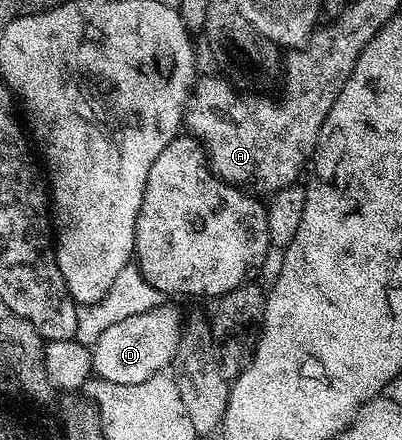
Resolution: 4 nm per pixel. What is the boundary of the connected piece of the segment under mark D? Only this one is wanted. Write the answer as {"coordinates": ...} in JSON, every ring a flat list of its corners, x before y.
{"coordinates":[[163,303,148,313,130,316,102,331,91,346,92,371,101,382,109,385,146,383,154,374,167,370,182,349,180,313,169,303]]}

